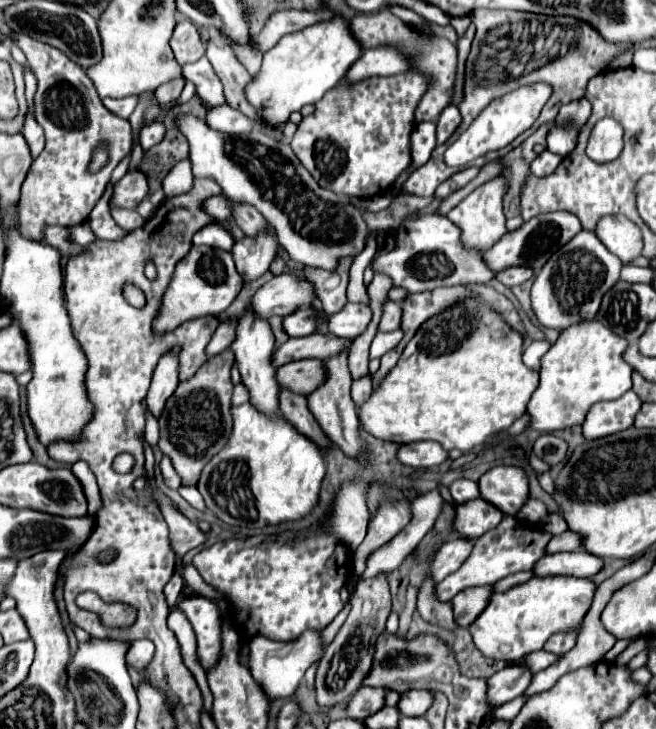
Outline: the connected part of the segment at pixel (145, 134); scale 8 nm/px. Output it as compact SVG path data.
M153 122L153 124L149 124L149 126L145 126L143 128L143 132L141 132L141 148L147 152L149 148L153 148L155 144L159 144L159 142L163 142L165 140L165 124L161 124L161 122Z

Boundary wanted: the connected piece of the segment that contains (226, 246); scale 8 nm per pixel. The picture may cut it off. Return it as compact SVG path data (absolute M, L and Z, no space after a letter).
M207 224L201 230L195 232L193 236L193 244L205 244L211 248L221 248L221 250L231 250L233 248L233 238L229 232L225 232L225 228L221 224Z

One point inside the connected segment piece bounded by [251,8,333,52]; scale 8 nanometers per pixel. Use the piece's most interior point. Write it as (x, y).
(281, 23)

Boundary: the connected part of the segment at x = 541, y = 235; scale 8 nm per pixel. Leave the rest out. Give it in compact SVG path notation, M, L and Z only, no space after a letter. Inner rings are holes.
M557 210L557 212L539 214L533 220L525 222L521 228L505 234L493 248L485 250L483 256L485 256L485 262L489 264L489 268L493 268L495 272L501 272L509 266L529 266L537 272L543 268L543 264L549 260L549 256L553 252L557 252L557 248L567 244L581 230L583 230L583 226L573 212Z

